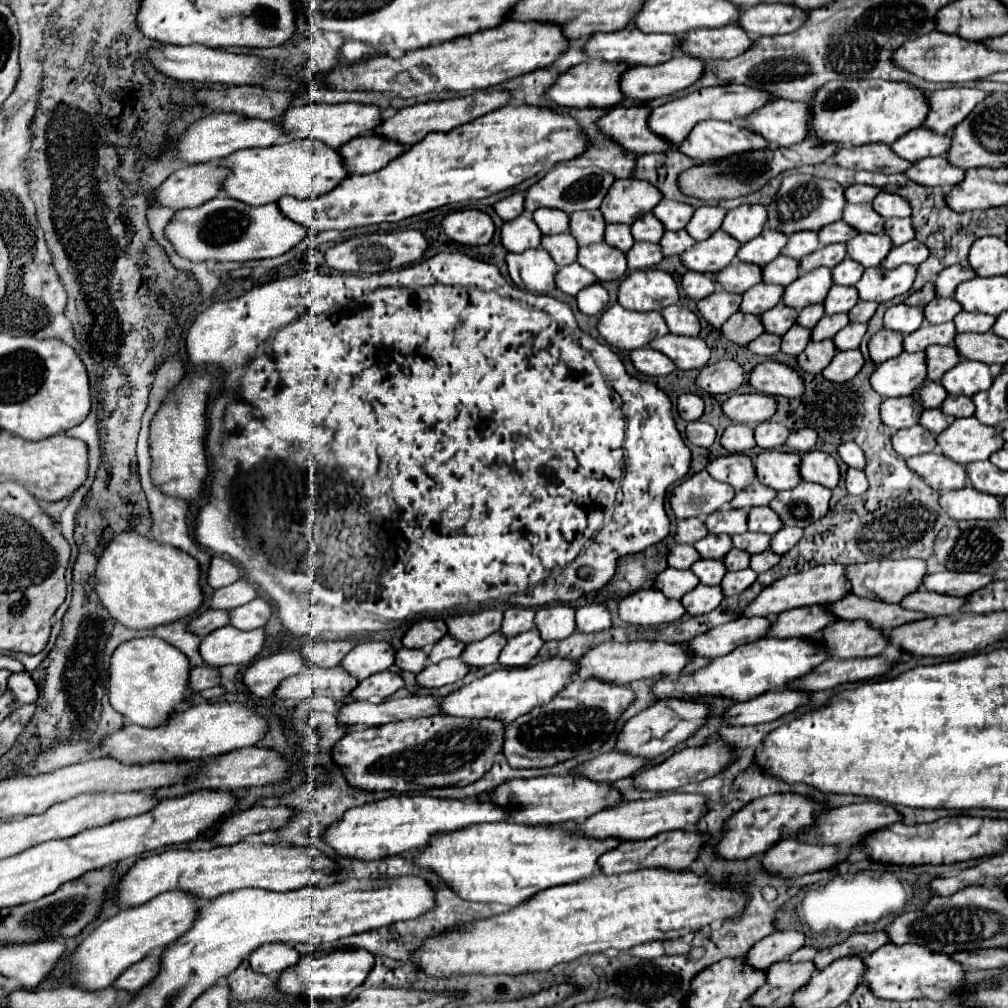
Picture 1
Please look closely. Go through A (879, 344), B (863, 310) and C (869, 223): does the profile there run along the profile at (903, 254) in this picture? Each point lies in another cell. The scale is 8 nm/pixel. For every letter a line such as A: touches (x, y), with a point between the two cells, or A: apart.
A: apart
B: apart
C: apart

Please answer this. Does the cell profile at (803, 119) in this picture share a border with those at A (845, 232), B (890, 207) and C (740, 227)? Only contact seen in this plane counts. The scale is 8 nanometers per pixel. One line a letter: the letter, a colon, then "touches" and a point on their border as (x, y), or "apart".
A: apart
B: apart
C: apart

